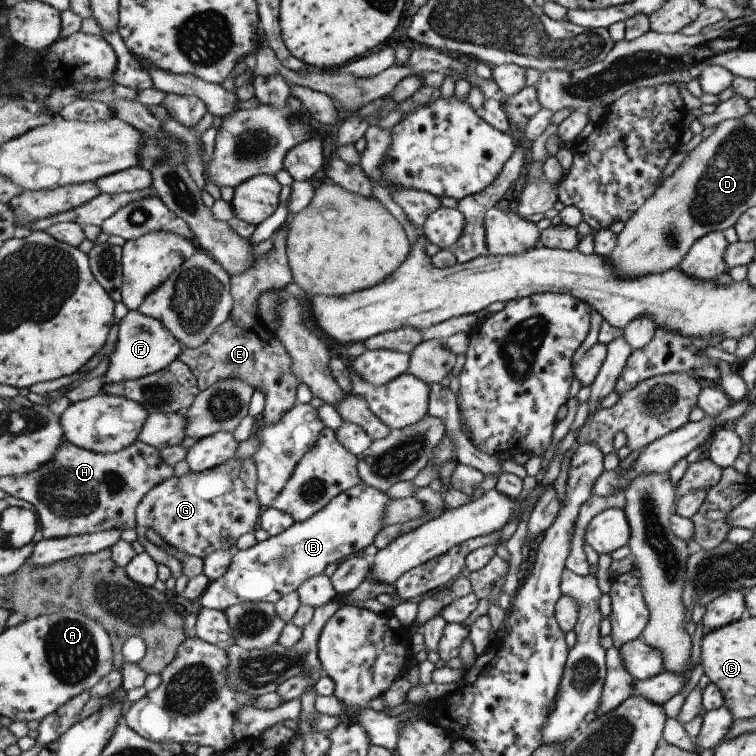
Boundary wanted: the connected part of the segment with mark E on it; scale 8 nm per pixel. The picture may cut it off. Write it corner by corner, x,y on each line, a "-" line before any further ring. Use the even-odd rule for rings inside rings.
290,224
281,226
271,237
274,249
259,257
258,263
246,270
246,273
233,277
231,291
235,306
229,320
219,326
205,344
196,349
185,347
178,356
178,359
187,364
198,378
201,391
212,387
217,381
233,377
245,379
257,390
261,390
266,395
263,410
265,424
279,422
297,404
297,388
302,383
294,373
293,359
287,347
281,342
278,334
272,331
256,313
261,294
275,288
285,288
294,282
294,274
288,258
289,229

